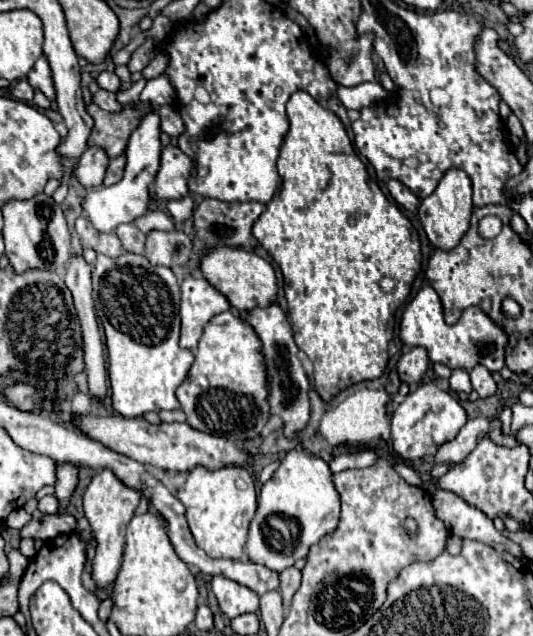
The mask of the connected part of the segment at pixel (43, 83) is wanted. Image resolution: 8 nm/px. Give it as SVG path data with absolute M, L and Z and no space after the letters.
M41 56L35 62L33 70L27 74L27 80L35 90L41 90L49 100L55 100L55 86L51 80L51 68L49 68L49 62L45 56Z

